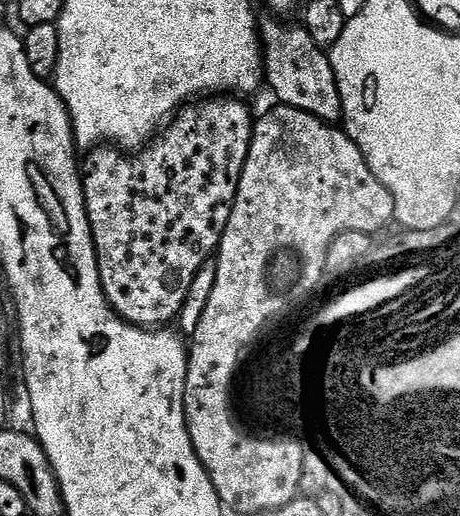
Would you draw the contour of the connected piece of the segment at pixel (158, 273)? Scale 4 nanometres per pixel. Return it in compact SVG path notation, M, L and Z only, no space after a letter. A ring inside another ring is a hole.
M212 96L207 100L197 101L189 104L173 117L172 121L164 127L160 138L145 154L140 154L136 159L127 158L116 150L96 150L88 158L88 166L83 171L84 180L84 203L92 229L92 239L96 245L98 256L98 272L102 280L104 295L119 318L129 322L131 326L141 328L164 328L168 322L177 321L180 318L180 309L190 292L190 284L194 284L194 276L215 255L220 248L220 241L224 235L226 224L230 220L232 205L238 192L238 180L242 176L242 168L246 164L246 156L250 152L252 143L252 127L254 125L254 114L248 111L247 101L236 96Z

